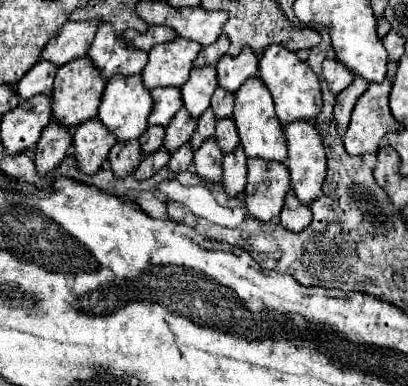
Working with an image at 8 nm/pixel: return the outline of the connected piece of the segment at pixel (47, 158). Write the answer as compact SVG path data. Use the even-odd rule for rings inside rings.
M51 121L43 133L41 139L37 143L37 151L35 151L35 165L37 165L37 173L45 175L51 173L67 155L69 145L73 143L73 135L69 129L63 129L63 125L59 125L57 121Z

